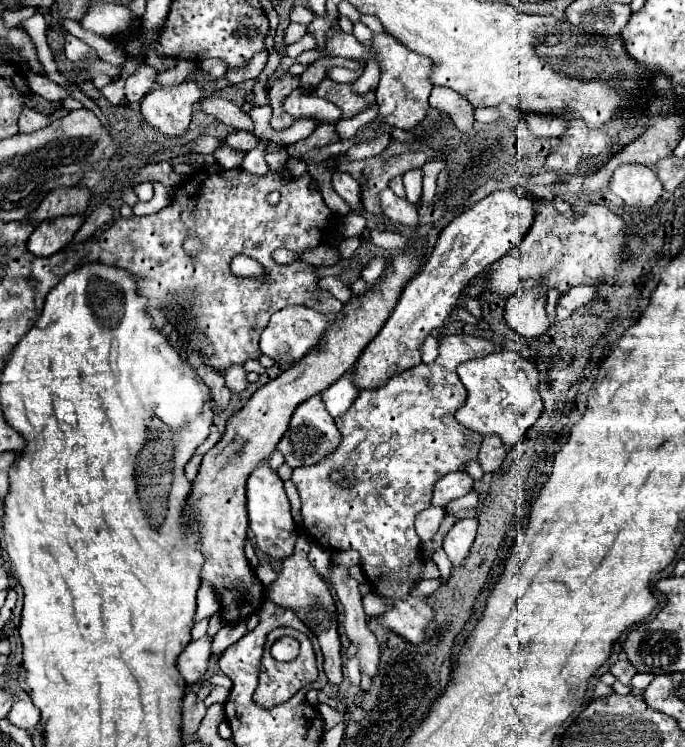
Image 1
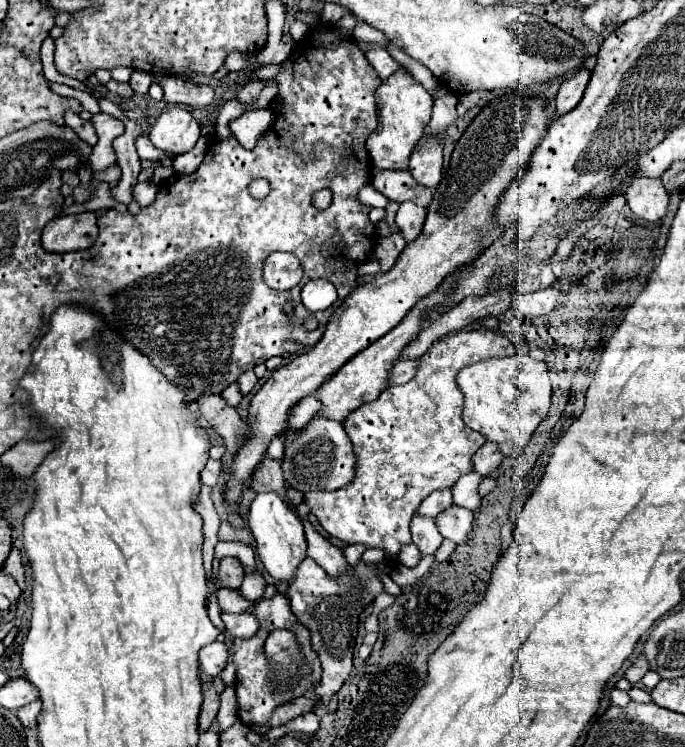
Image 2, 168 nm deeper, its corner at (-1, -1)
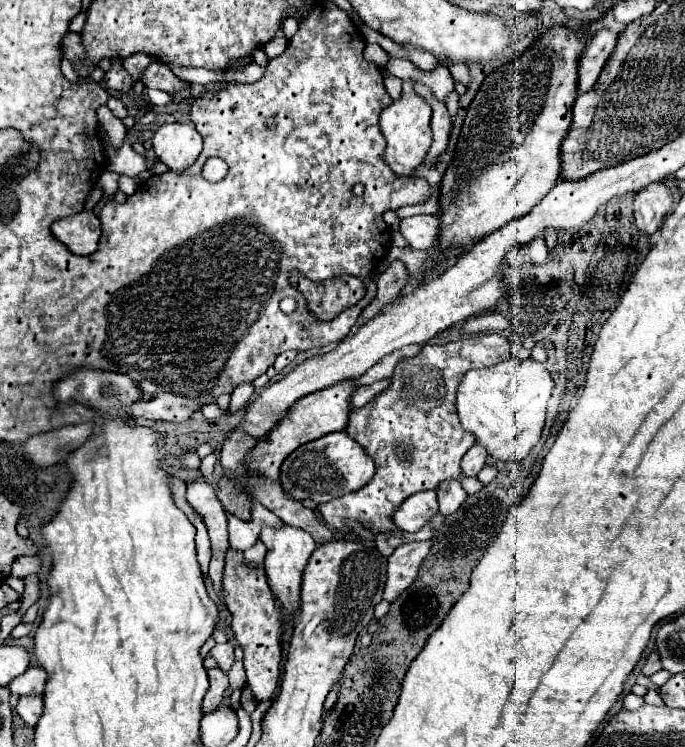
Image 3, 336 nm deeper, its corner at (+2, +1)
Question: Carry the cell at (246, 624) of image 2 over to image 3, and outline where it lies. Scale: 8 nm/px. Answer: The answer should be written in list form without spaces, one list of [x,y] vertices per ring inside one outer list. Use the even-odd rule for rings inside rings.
[[[201,475],[201,479],[187,483],[187,501],[195,511],[199,511],[205,519],[205,525],[209,529],[211,537],[211,567],[209,567],[209,579],[213,581],[215,593],[221,597],[221,575],[223,575],[223,557],[229,549],[227,541],[227,515],[215,497],[215,489],[207,479]]]

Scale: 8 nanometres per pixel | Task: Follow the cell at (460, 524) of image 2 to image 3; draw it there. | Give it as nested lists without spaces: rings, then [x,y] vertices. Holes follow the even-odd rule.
[[[461,477],[459,479],[451,479],[439,485],[437,489],[437,497],[439,497],[439,511],[447,517],[449,513],[455,513],[461,503],[467,497],[467,491],[461,485]]]

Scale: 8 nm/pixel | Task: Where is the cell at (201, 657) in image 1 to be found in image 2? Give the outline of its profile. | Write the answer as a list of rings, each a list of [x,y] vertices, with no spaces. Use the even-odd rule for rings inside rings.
[[[214,641],[210,645],[204,645],[200,649],[200,671],[208,673],[210,677],[218,677],[220,671],[226,667],[228,659],[228,647],[220,641]]]

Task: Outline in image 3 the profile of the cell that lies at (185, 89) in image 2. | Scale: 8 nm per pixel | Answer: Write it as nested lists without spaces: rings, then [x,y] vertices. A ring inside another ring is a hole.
[[[159,61],[151,63],[151,65],[141,73],[139,81],[141,81],[145,87],[155,87],[155,89],[167,91],[169,95],[189,85],[189,83],[185,83],[185,81],[177,79],[177,77],[171,73],[171,69],[169,69],[167,65],[159,63]]]

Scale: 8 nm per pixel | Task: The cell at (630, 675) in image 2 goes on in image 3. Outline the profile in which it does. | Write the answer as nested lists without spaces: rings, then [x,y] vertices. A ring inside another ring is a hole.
[[[651,653],[649,657],[647,657],[647,663],[645,663],[645,667],[641,669],[641,673],[643,675],[653,675],[653,673],[657,673],[661,669],[661,655],[659,653]]]

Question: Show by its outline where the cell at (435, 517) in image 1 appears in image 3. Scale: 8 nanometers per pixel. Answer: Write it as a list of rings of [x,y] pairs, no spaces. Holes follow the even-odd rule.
[[[431,541],[423,543],[405,543],[395,549],[389,557],[387,565],[387,583],[383,591],[383,599],[393,603],[417,577],[419,565],[431,549]]]

